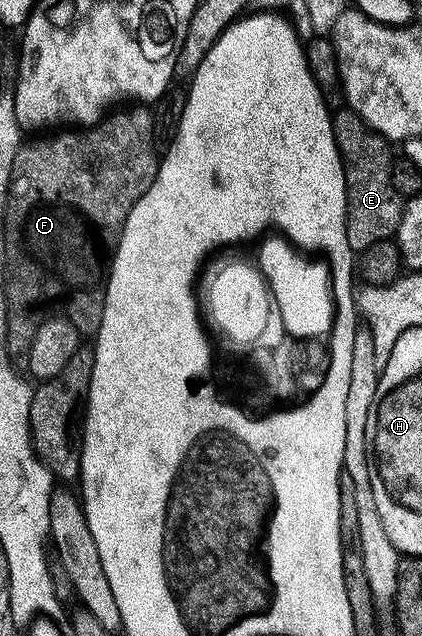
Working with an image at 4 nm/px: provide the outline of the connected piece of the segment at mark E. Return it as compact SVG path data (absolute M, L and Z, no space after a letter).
M338 109L332 115L334 121L334 140L342 158L342 168L346 178L346 236L351 251L361 253L376 241L394 239L398 234L400 217L404 206L404 195L394 184L394 159L390 156L391 144L382 135L371 131L364 120L349 109Z

